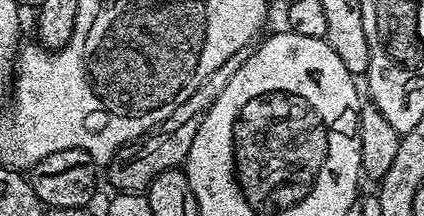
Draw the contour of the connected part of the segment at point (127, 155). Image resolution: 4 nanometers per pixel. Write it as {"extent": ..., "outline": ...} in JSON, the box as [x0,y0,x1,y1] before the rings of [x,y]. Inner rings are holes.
{"extent":[107,48,249,193],"outline":[[[240,48],[235,54],[231,54],[231,58],[227,58],[227,62],[219,66],[219,70],[215,70],[205,79],[203,86],[199,86],[199,90],[195,90],[195,94],[191,94],[187,102],[183,102],[183,106],[175,106],[174,112],[167,114],[167,118],[163,118],[161,124],[155,125],[136,140],[129,141],[117,150],[109,160],[107,171],[109,171],[109,180],[117,187],[118,193],[144,193],[153,180],[159,174],[163,174],[163,170],[181,168],[184,165],[187,154],[191,150],[191,142],[195,142],[195,134],[199,134],[199,126],[203,126],[203,118],[207,118],[211,106],[217,101],[219,94],[223,94],[227,82],[231,82],[235,70],[243,66],[249,54],[249,48]]]}

